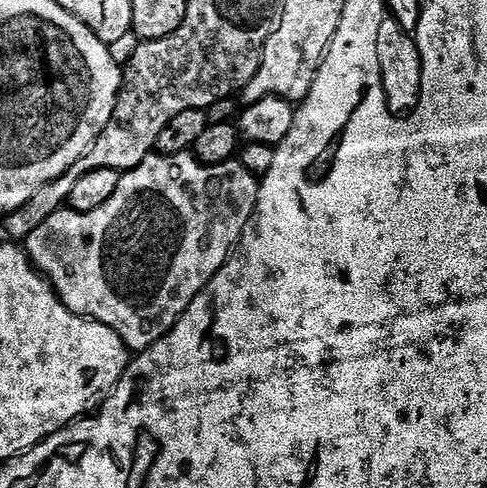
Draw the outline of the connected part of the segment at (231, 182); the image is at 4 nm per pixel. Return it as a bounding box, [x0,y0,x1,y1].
[25,152,260,353]

